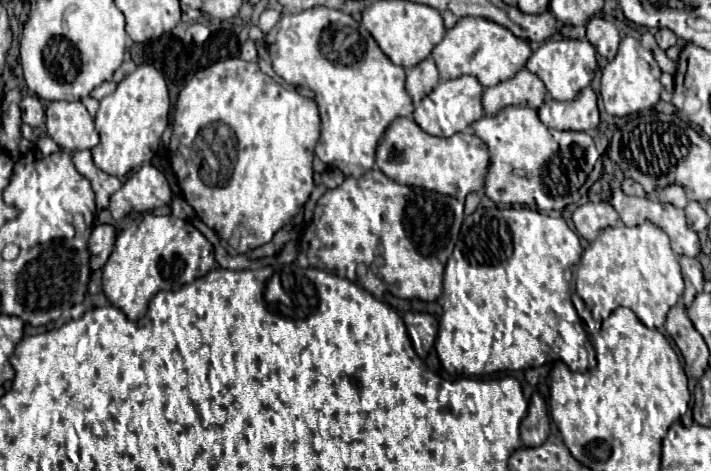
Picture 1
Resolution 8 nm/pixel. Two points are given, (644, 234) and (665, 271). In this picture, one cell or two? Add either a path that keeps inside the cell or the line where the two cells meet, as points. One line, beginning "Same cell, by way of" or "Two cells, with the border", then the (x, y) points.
Same cell, by way of (649, 261)

